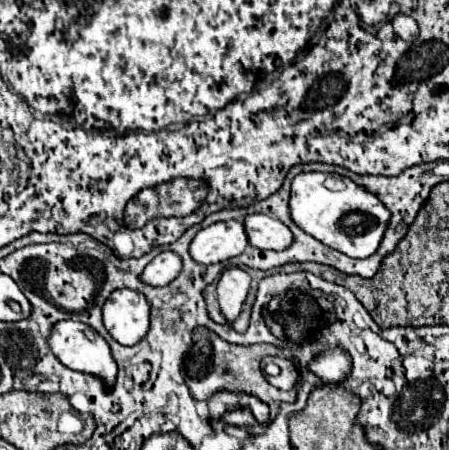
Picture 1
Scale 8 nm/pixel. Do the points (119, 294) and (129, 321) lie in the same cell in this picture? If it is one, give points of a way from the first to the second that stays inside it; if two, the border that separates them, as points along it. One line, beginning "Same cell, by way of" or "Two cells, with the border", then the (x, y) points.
Same cell, by way of (125, 308)

